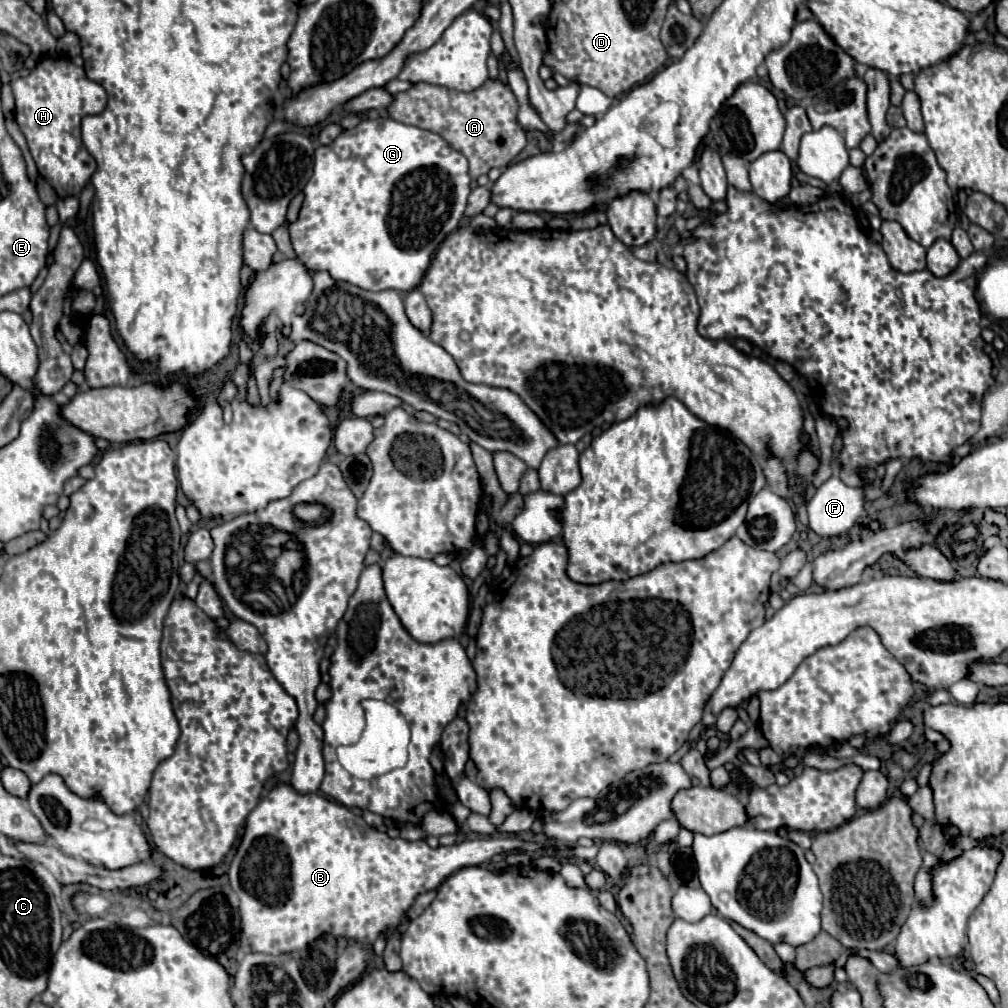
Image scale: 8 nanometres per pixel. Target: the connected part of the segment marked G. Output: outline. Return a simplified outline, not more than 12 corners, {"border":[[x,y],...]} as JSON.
{"border":[[365,119],[317,147],[297,257],[415,289],[471,193],[441,135]]}

